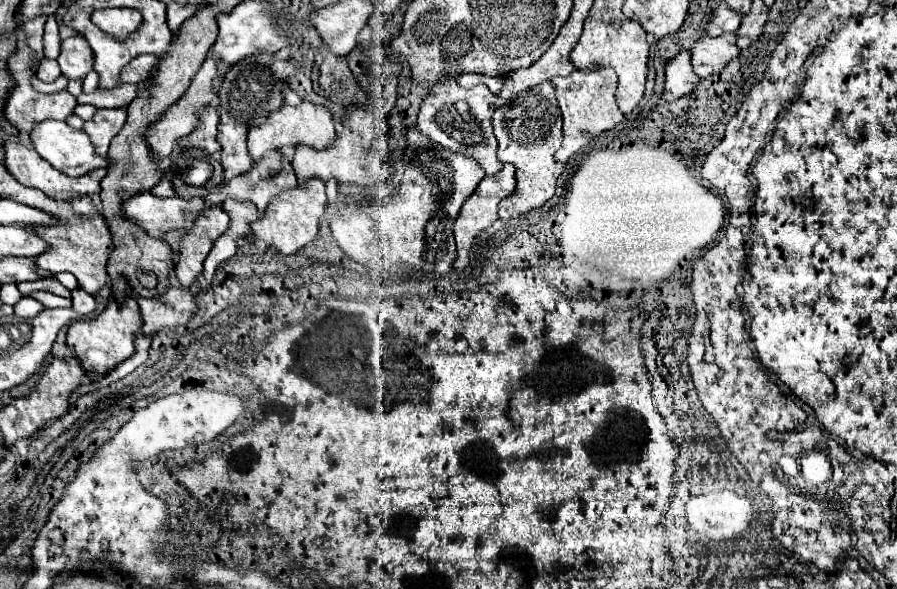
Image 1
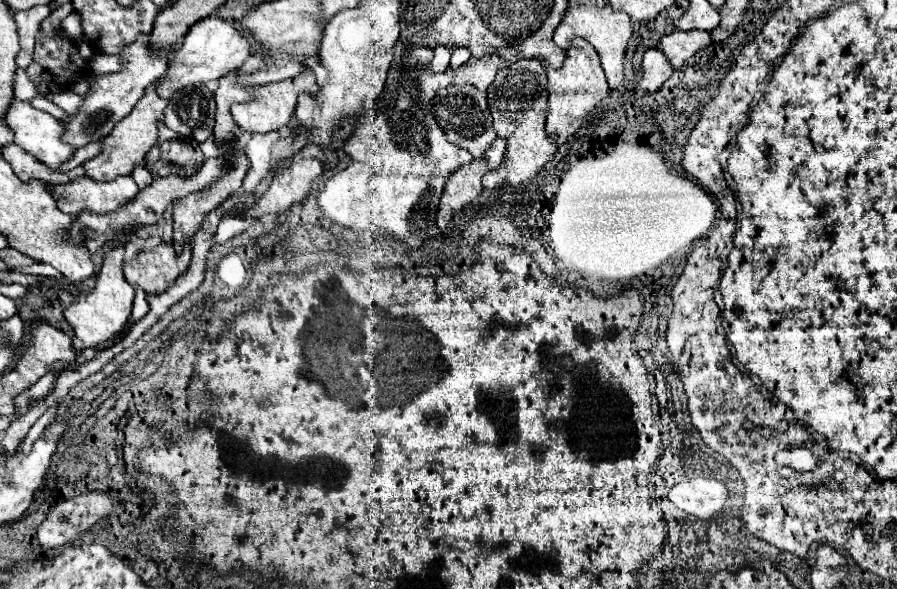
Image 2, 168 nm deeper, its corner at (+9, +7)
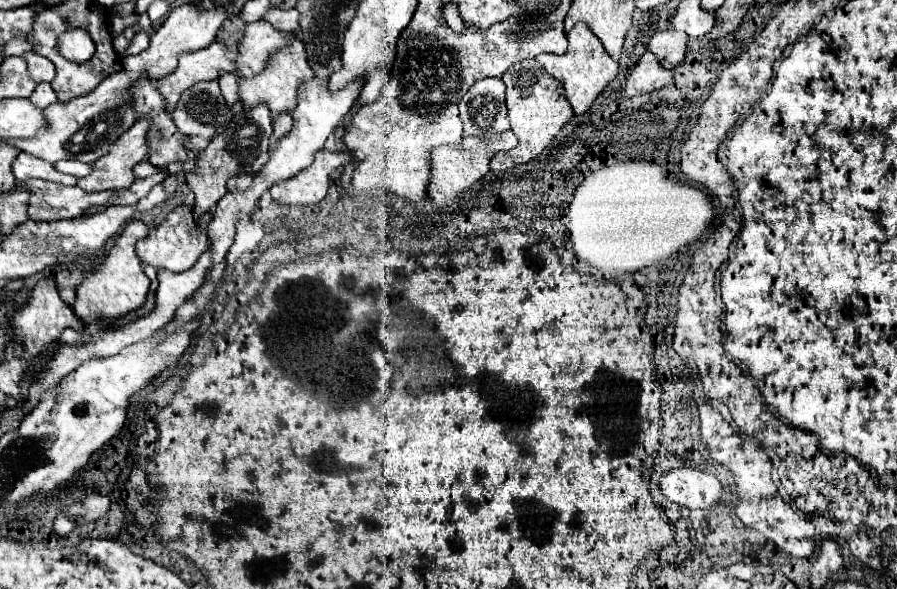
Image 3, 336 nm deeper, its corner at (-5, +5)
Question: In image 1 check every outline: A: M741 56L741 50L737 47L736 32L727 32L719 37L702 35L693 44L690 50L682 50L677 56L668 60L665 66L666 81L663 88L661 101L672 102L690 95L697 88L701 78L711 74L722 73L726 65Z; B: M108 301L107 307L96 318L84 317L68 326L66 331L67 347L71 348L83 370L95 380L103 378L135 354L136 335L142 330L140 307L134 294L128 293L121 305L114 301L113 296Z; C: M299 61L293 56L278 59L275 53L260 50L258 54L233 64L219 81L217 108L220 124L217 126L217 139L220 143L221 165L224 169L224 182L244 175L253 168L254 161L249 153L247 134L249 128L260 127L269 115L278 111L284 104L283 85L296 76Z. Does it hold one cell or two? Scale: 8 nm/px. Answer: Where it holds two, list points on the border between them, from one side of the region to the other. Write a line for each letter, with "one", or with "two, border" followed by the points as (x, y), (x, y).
A: two, border (690, 50), (689, 61), (694, 72), (700, 78)
B: one
C: one

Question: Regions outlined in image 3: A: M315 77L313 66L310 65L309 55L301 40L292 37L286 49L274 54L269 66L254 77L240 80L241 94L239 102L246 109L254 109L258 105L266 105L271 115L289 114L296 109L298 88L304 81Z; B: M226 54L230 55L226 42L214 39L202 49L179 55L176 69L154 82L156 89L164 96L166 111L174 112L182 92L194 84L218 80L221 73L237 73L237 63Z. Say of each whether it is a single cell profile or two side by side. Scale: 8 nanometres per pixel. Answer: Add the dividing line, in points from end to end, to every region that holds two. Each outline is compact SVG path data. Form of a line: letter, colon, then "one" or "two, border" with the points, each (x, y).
A: one
B: one

